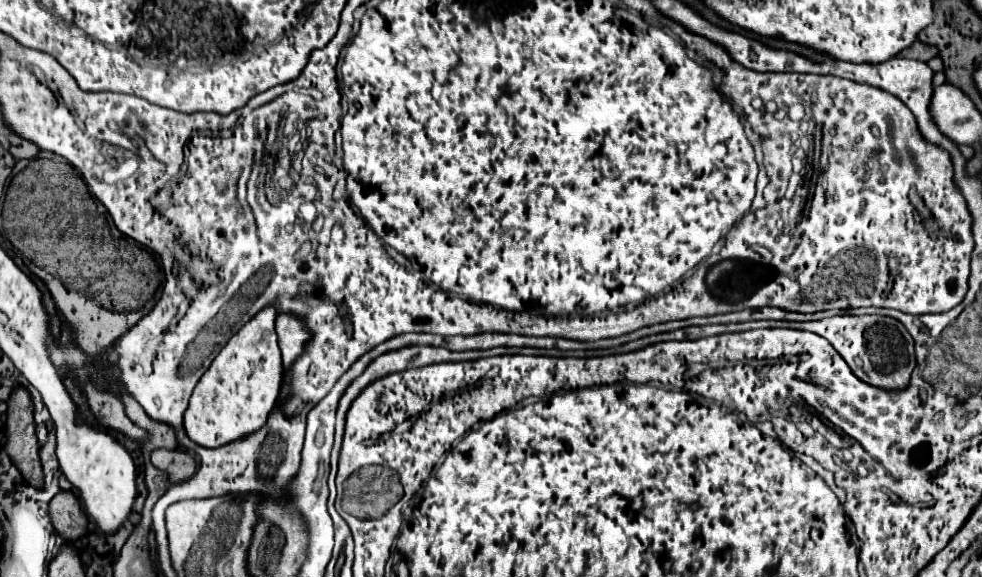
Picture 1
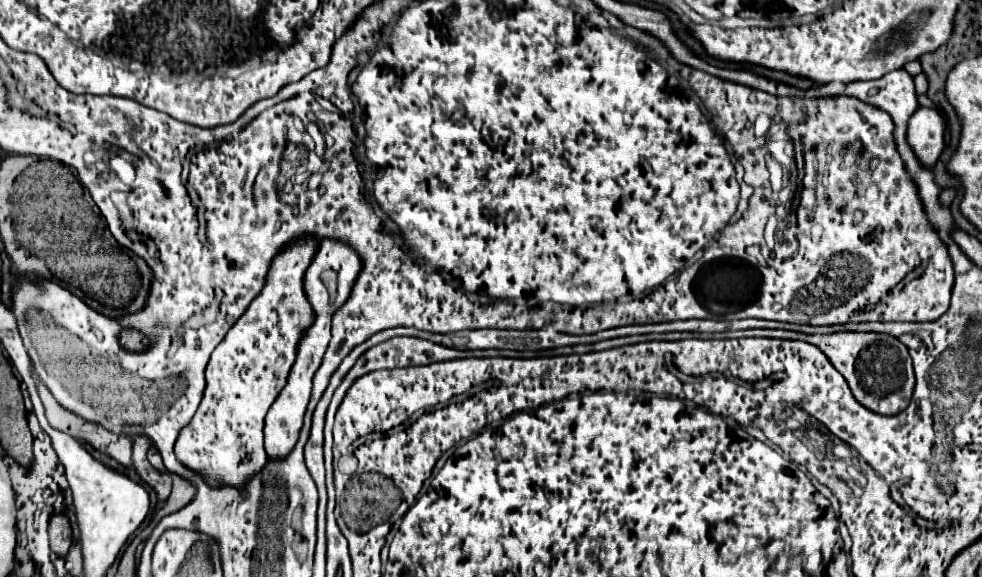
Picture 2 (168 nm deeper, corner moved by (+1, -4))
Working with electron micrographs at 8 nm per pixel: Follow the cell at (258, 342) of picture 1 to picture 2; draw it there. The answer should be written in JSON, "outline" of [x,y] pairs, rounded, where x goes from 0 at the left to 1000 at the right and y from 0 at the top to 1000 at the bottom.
{"outline":[[[298,418],[294,432],[290,432],[276,459],[270,501],[266,511],[254,529],[249,546],[235,567],[235,574],[229,581],[229,588],[221,598],[217,608],[213,633],[209,640],[211,671],[207,681],[207,695],[180,757],[178,785],[182,799],[186,799],[192,813],[209,820],[215,841],[247,841],[256,820],[266,813],[272,799],[272,785],[268,778],[268,726],[276,698],[282,692],[286,674],[292,664],[294,640],[300,626],[302,612],[302,591],[307,588],[307,577],[319,560],[319,536],[313,525],[313,515],[309,508],[309,487],[311,466],[315,463],[315,452],[319,449],[319,438],[323,438],[321,418]]]}

